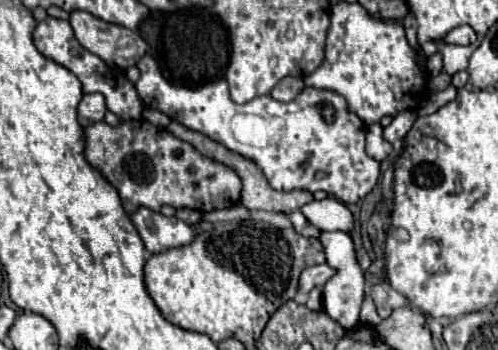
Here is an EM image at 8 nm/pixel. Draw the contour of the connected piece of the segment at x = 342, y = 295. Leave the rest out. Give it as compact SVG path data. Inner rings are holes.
M321 232L319 240L323 244L327 264L335 270L335 274L323 286L323 310L343 328L353 328L359 324L359 310L365 296L365 278L363 270L357 264L353 238L349 232ZM325 294L327 294L327 306L325 306Z

